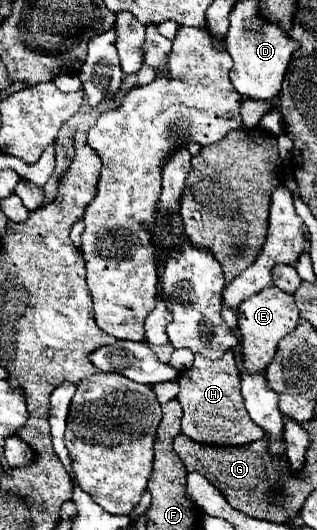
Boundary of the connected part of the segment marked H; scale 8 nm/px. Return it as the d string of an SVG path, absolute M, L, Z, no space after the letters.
M227 350L217 360L209 360L197 354L195 364L189 370L185 370L177 382L181 388L177 400L183 408L181 432L193 442L211 446L243 446L265 436L263 428L257 426L245 410L245 402L241 398L239 388L239 370L231 350Z

